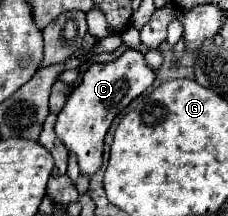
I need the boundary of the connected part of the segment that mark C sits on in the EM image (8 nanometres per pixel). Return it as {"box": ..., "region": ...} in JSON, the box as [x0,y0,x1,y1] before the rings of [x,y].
{"box":[54,49,154,177],"region":[[[126,49],[112,63],[92,63],[82,75],[82,83],[72,91],[64,109],[58,113],[54,131],[60,143],[72,153],[80,165],[80,173],[92,177],[102,167],[104,137],[114,117],[154,81],[154,71],[146,67],[144,55],[138,49]]]}

